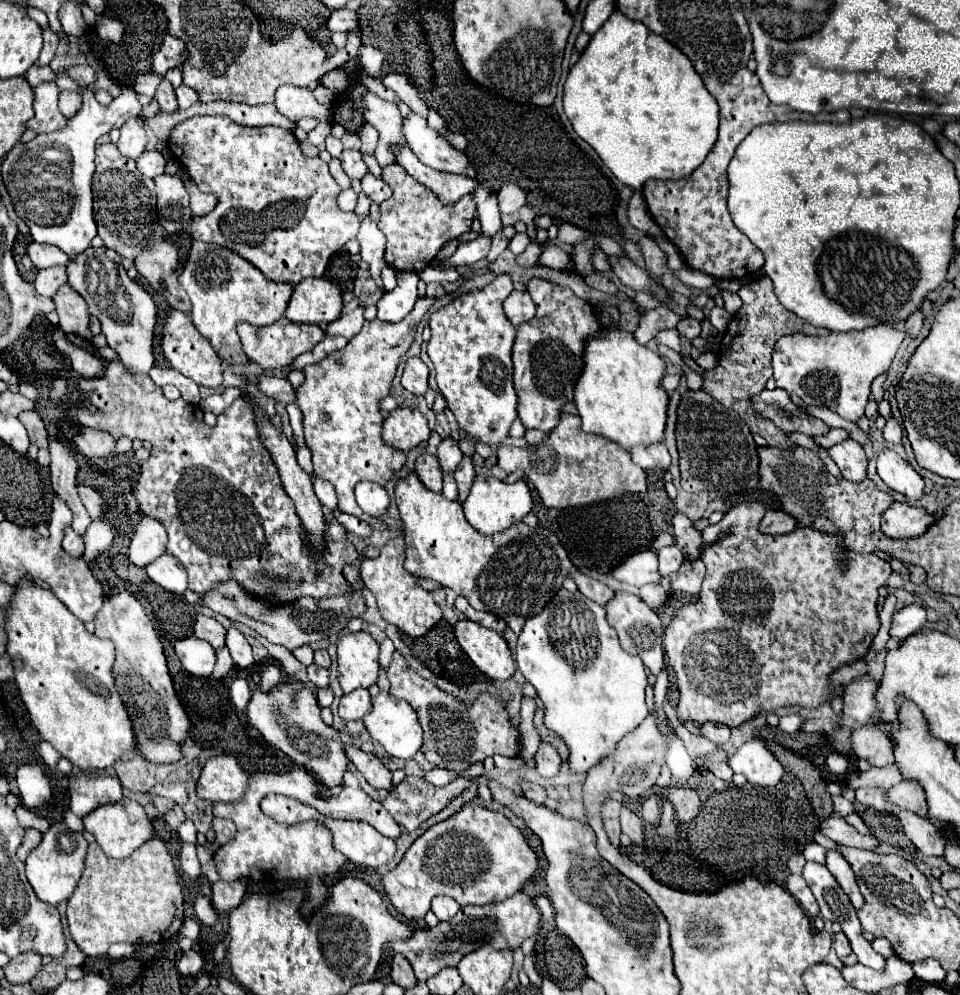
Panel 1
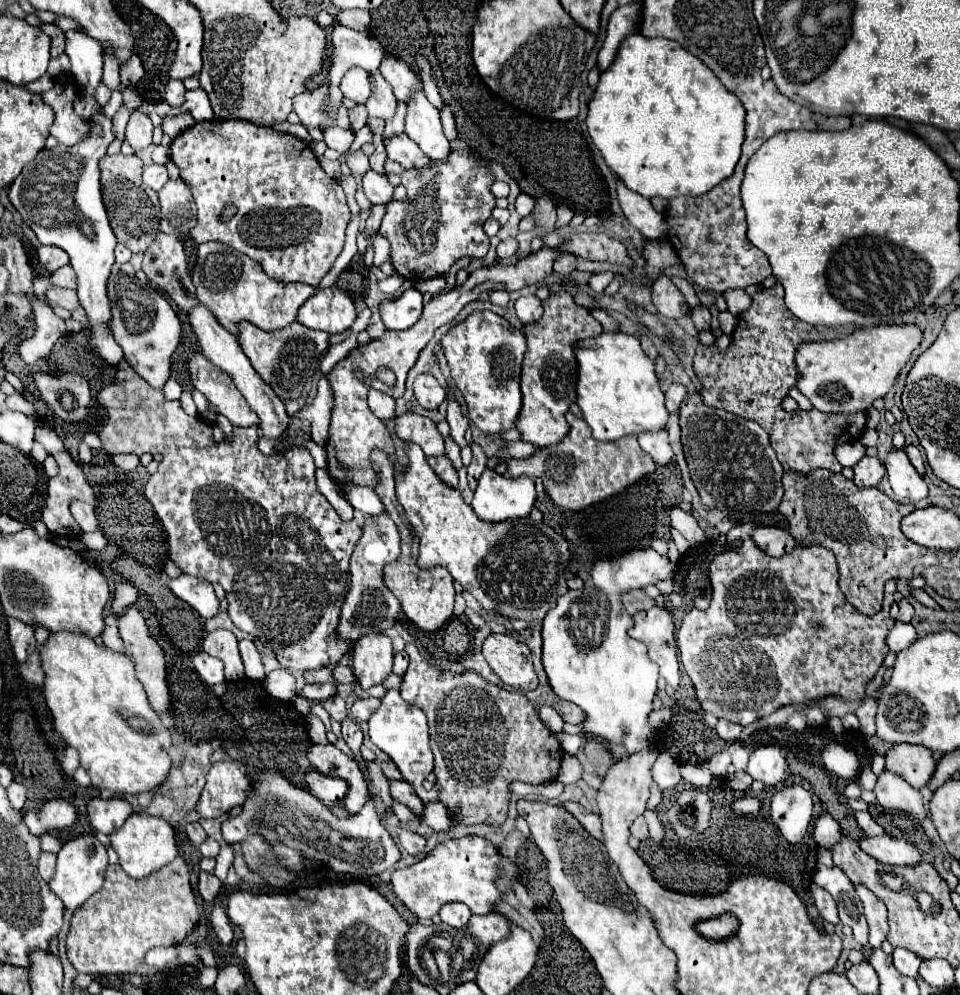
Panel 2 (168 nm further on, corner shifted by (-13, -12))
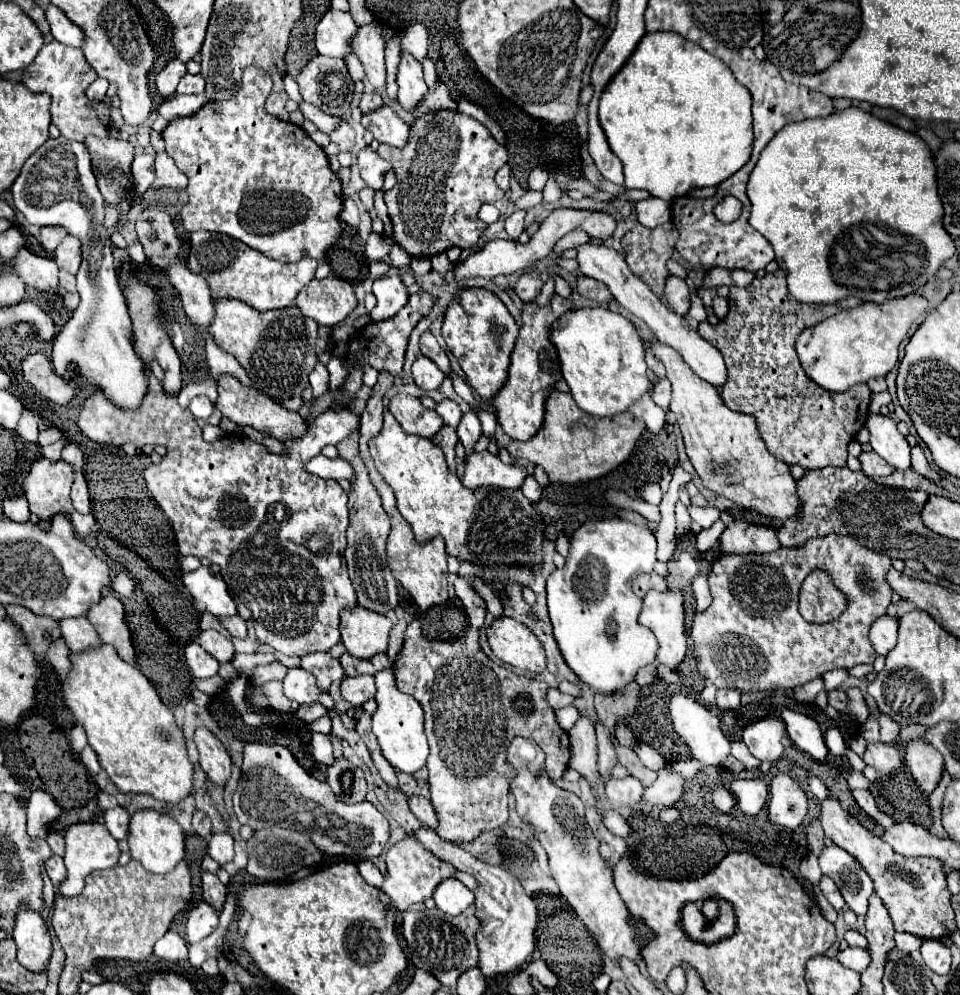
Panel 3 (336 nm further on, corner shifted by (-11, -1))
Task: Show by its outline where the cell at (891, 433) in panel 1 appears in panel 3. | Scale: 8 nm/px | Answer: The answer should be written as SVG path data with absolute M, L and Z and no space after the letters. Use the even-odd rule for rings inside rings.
M920 444L912 446L912 470L918 472L918 474L922 474L922 476L926 476L926 478L932 478L932 480L940 478L940 474L930 468L930 464L928 464L928 460L926 460L924 450L920 448Z

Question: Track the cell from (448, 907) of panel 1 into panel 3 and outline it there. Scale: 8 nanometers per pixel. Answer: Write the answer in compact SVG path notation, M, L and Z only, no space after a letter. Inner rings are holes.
M450 878L450 880L444 880L436 888L436 892L434 892L432 898L434 898L438 910L442 910L444 914L450 914L450 916L458 916L468 906L472 906L474 892L470 892L460 880Z

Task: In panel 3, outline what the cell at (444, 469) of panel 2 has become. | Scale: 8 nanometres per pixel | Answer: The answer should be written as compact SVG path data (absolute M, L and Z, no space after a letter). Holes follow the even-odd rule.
M442 426L442 430L432 438L432 442L444 450L448 468L450 468L452 472L456 472L456 454L454 454L454 446L456 446L456 442L458 442L456 430L450 428L450 426Z

